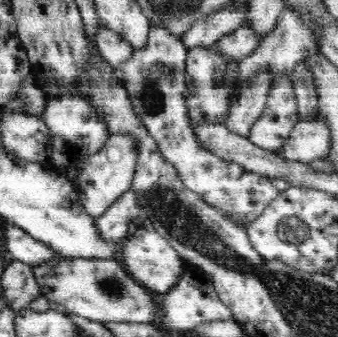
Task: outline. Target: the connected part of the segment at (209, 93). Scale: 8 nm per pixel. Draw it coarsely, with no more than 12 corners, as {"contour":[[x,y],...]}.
{"contour":[[187,49],[190,125],[222,124],[245,82],[239,61]]}

